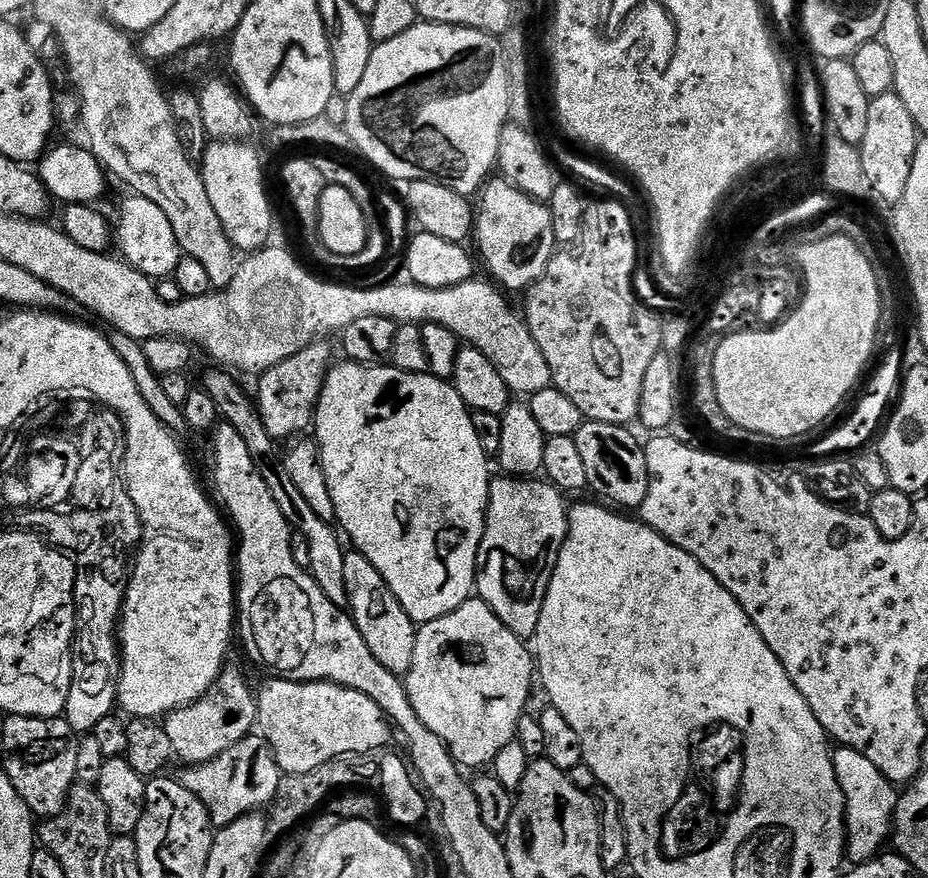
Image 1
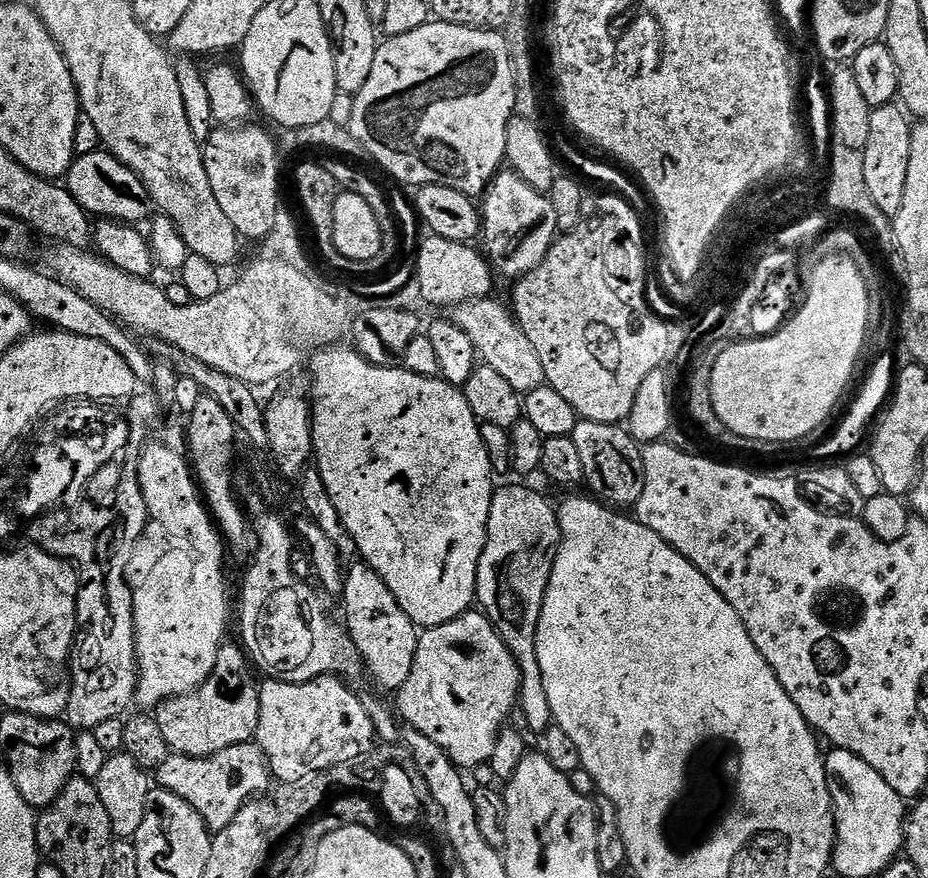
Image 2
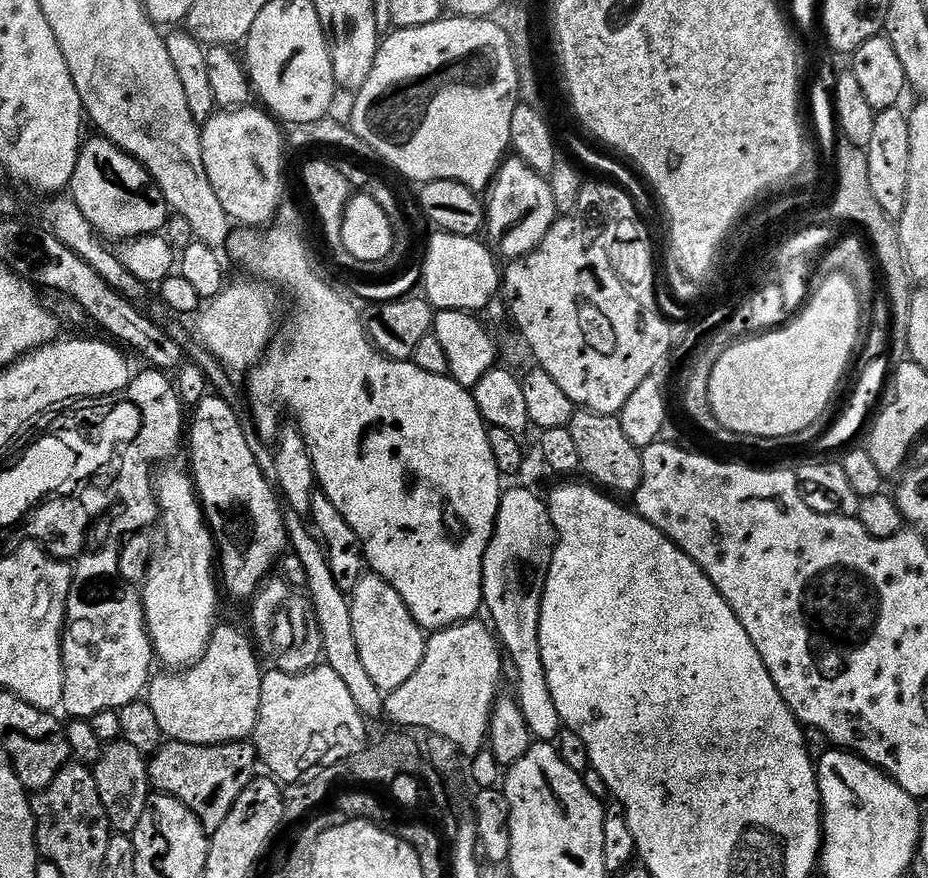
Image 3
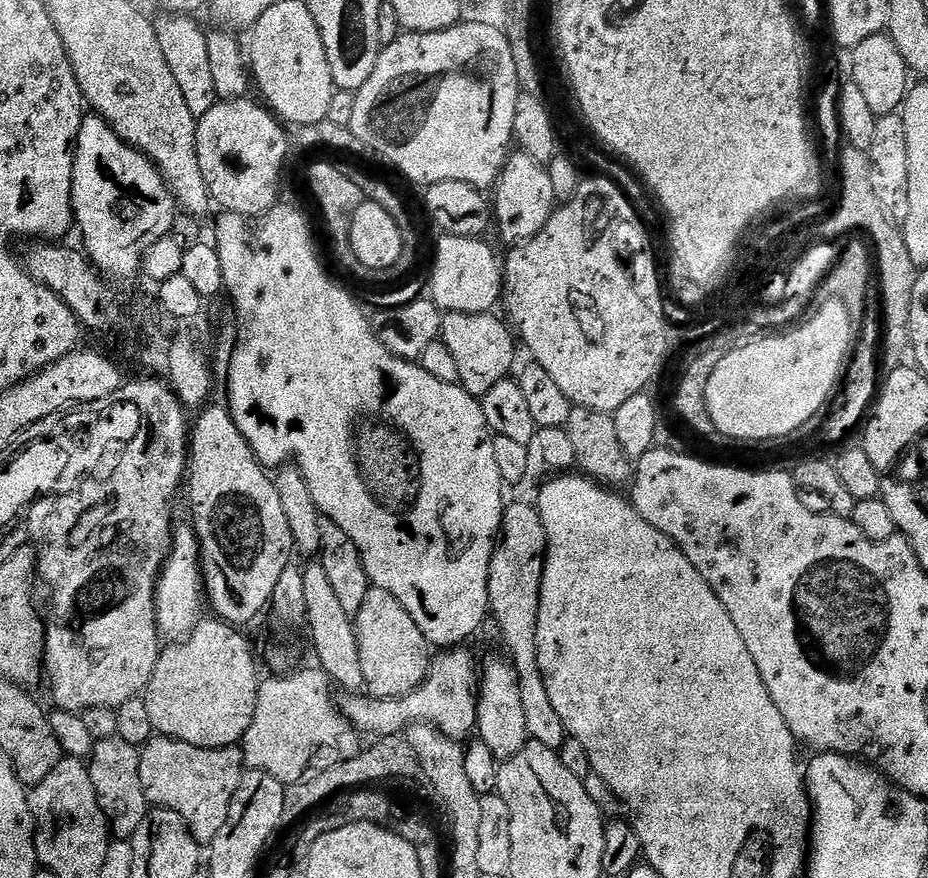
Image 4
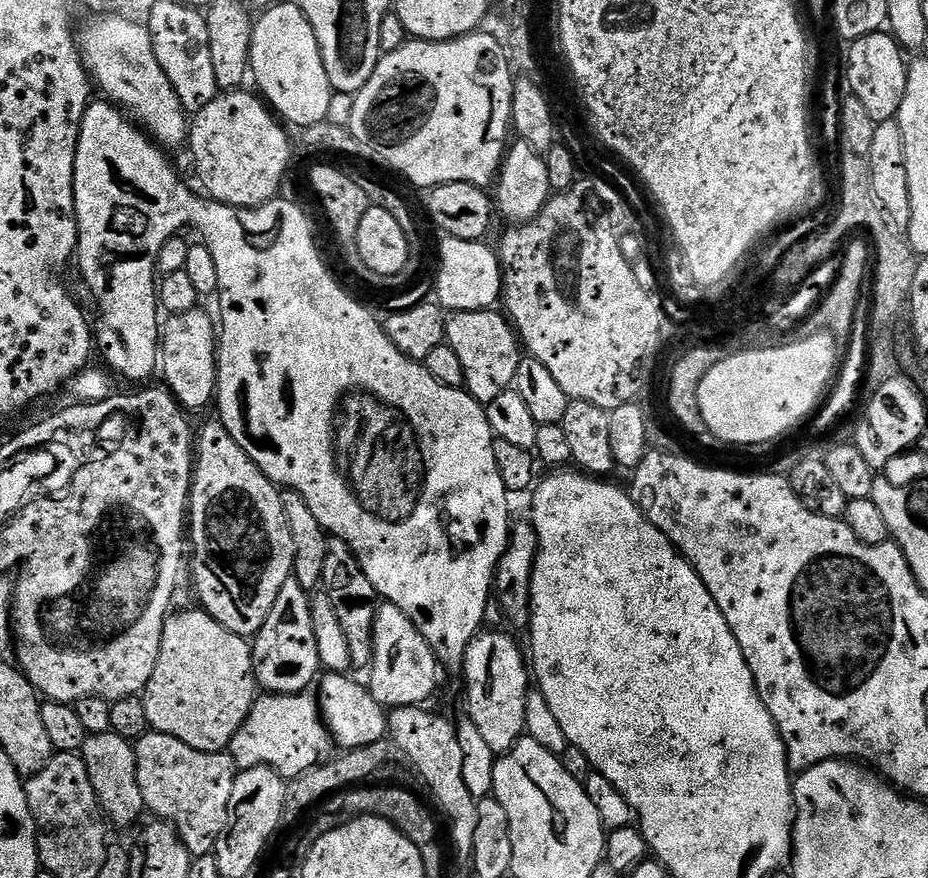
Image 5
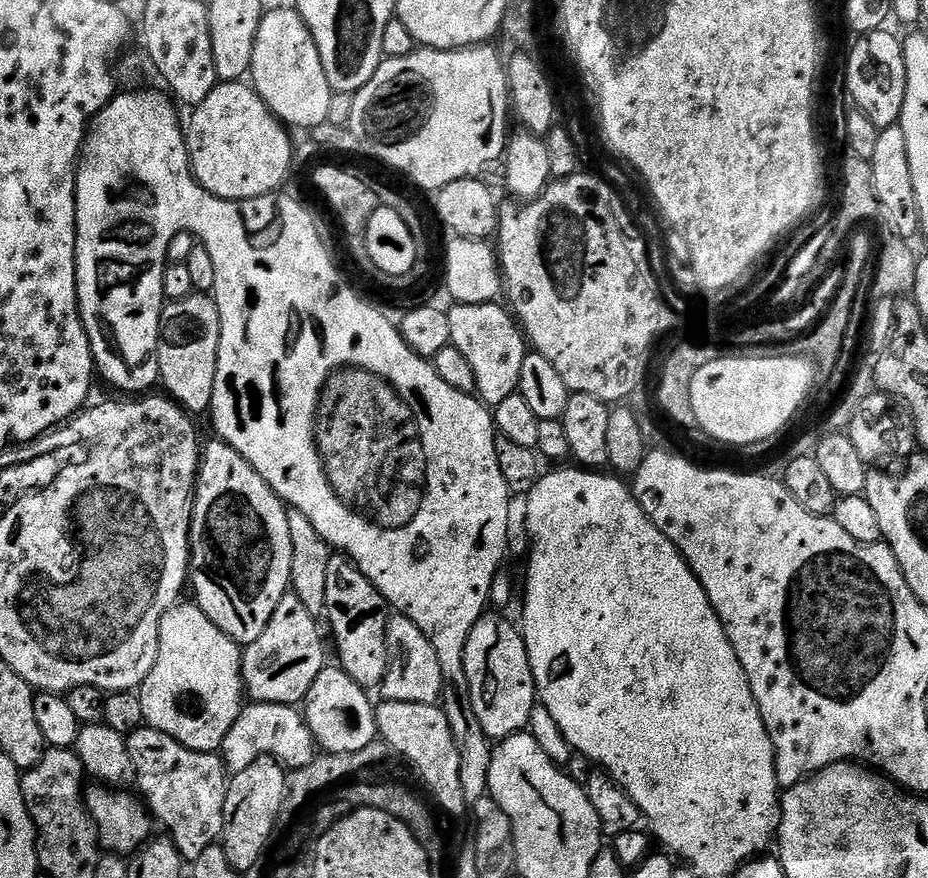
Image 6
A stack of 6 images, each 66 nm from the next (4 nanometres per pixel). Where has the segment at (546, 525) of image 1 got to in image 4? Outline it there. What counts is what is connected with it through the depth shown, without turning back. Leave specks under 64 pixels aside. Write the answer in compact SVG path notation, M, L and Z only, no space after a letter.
M509 503L504 509L499 540L490 562L488 607L490 615L497 620L502 630L503 647L506 652L508 650L511 666L518 674L518 690L522 694L522 711L526 714L529 737L537 744L559 750L564 744L566 733L562 718L558 718L558 713L550 703L550 694L546 694L546 682L540 673L536 649L540 583L547 552L546 530L542 526L539 511L533 505L531 508L528 504Z

